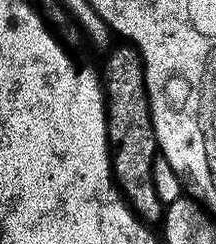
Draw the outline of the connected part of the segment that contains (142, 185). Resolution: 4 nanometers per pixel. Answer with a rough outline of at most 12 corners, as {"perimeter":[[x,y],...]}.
{"perimeter":[[115,44],[99,72],[113,183],[162,223],[145,64]]}

